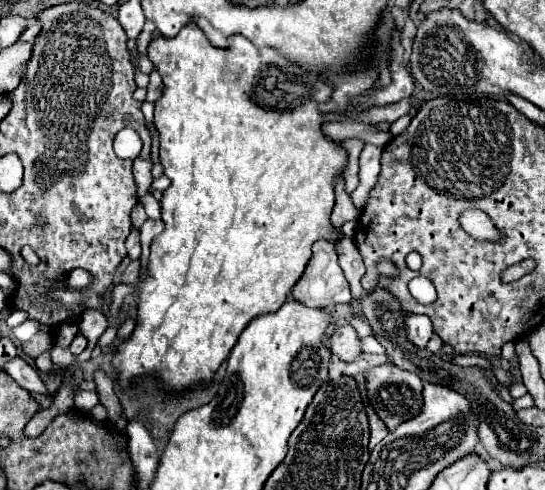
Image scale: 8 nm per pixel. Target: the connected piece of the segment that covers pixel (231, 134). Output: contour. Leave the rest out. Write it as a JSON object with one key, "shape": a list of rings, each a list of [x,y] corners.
{"shape":[[[188,25],[174,39],[166,39],[166,37],[154,39],[148,47],[148,57],[156,65],[164,81],[162,97],[156,101],[154,123],[160,133],[160,163],[164,167],[164,175],[168,175],[172,183],[160,199],[164,233],[160,233],[150,245],[150,261],[146,267],[146,277],[134,285],[116,287],[116,291],[120,289],[118,295],[124,295],[124,293],[136,295],[138,319],[136,319],[136,329],[130,335],[130,339],[118,345],[112,357],[112,369],[122,389],[130,387],[142,375],[152,375],[154,379],[160,381],[160,389],[164,389],[166,393],[180,395],[192,387],[210,383],[214,373],[222,365],[222,361],[230,355],[244,327],[254,317],[262,313],[278,311],[286,303],[292,287],[300,279],[300,273],[308,265],[312,243],[316,243],[318,239],[326,239],[332,245],[338,243],[340,233],[330,223],[330,213],[334,207],[332,185],[334,185],[334,175],[336,173],[342,175],[348,157],[346,157],[346,151],[338,143],[328,141],[320,129],[324,121],[324,113],[318,113],[318,103],[324,103],[330,99],[330,93],[332,93],[330,85],[326,85],[320,77],[306,75],[302,69],[290,65],[286,59],[278,57],[274,49],[256,49],[250,41],[246,41],[246,37],[230,37],[230,49],[214,49],[206,41],[206,35],[196,25]]]}

